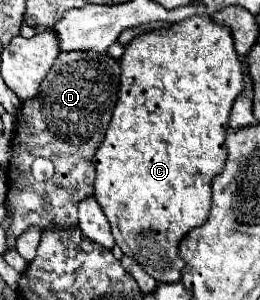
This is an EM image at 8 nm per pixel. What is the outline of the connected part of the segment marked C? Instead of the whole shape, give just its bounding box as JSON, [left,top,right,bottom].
[93,16,243,284]

